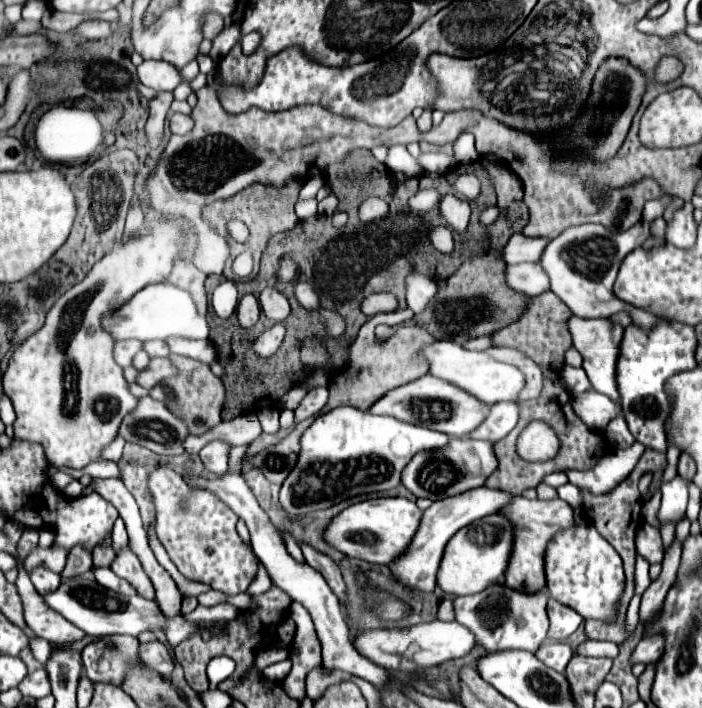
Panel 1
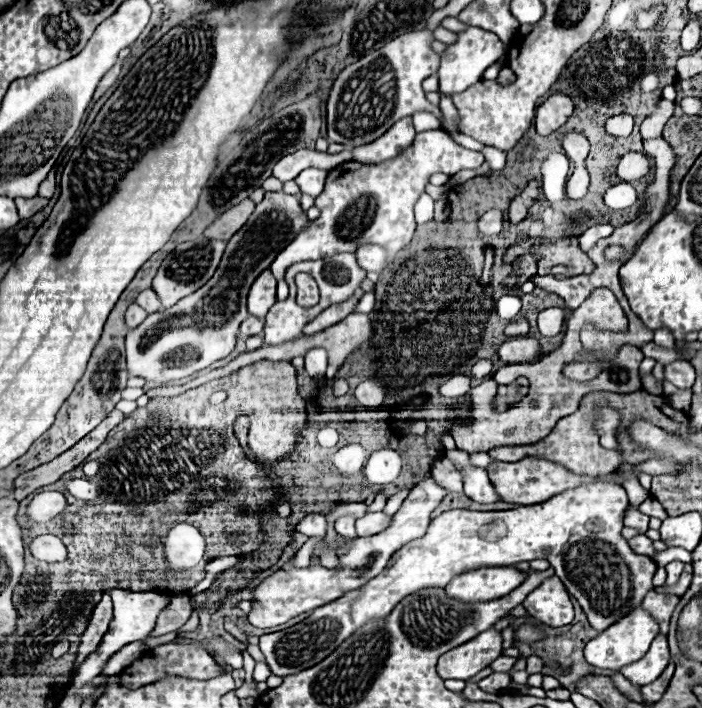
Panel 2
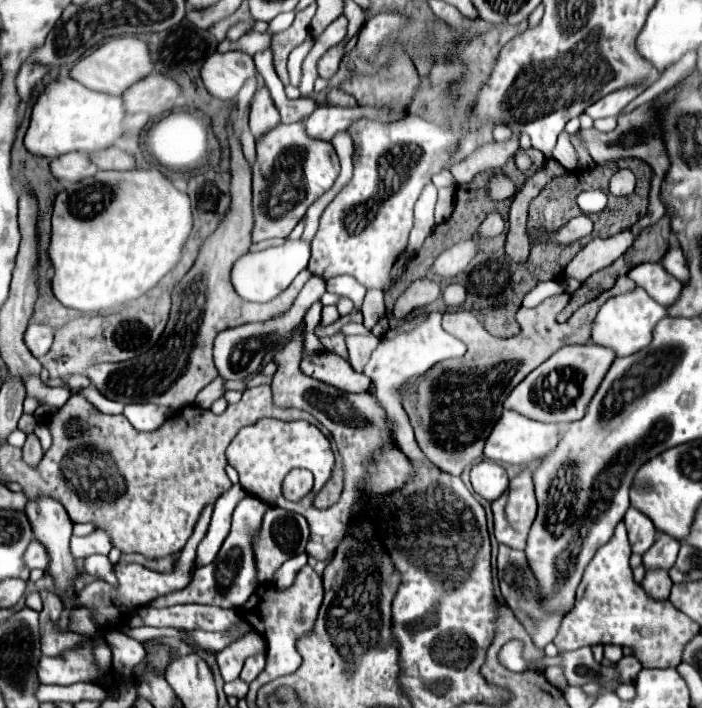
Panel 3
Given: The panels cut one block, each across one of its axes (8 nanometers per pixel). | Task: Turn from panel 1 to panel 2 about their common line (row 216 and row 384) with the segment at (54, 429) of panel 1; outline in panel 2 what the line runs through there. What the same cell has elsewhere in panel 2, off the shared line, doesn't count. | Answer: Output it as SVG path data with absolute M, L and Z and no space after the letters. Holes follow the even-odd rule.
M266 192L264 200L256 204L256 210L246 226L230 238L216 274L198 292L184 296L178 304L164 312L150 314L138 328L128 332L128 374L154 382L156 386L164 386L184 380L226 358L236 346L242 320L248 318L246 296L252 282L260 276L260 272L270 268L278 252L282 252L282 248L286 248L286 244L290 244L290 240L294 240L306 224L310 224L310 220L300 208L296 196Z

